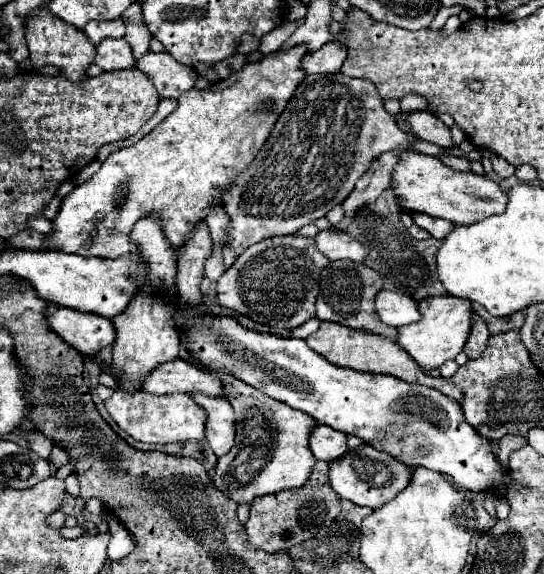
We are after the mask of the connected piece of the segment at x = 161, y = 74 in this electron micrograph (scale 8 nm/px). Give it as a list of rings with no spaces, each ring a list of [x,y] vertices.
[[[147,53],[137,63],[137,69],[141,69],[153,81],[161,97],[177,99],[181,93],[189,91],[197,81],[195,69],[181,65],[169,53]]]

